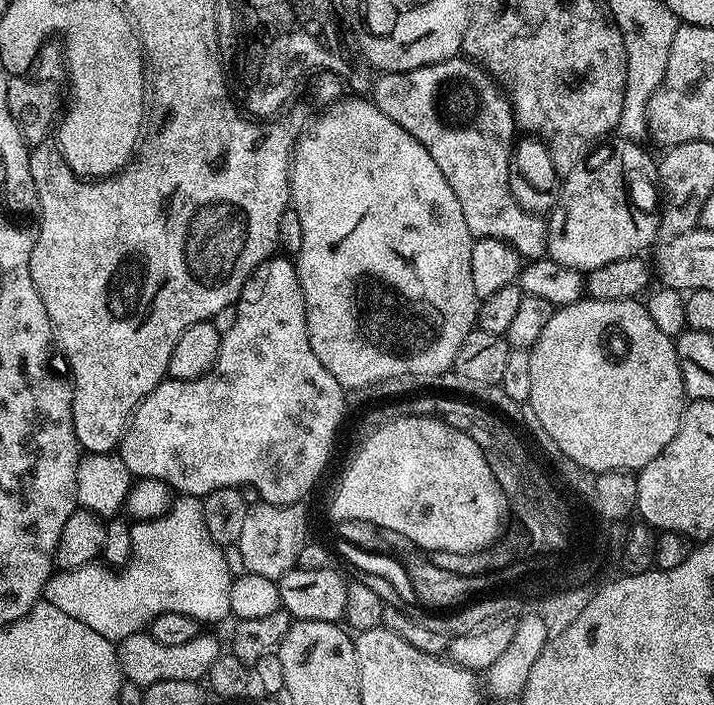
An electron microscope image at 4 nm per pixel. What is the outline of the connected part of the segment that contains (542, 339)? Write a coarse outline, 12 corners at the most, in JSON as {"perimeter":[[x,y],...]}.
{"perimeter":[[636,298],[557,307],[530,398],[562,454],[645,468],[686,407]]}

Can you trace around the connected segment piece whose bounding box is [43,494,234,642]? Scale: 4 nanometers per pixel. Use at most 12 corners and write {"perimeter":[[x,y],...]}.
{"perimeter":[[201,497],[133,523],[123,567],[53,571],[43,599],[113,642],[158,614],[232,616]]}

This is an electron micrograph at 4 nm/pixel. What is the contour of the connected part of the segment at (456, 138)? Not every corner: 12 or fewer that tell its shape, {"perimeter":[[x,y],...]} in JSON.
{"perimeter":[[464,58],[375,77],[370,99],[426,146],[473,237],[546,252],[508,185],[514,121]]}

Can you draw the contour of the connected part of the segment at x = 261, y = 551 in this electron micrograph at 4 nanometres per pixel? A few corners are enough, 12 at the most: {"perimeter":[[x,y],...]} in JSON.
{"perimeter":[[256,502],[238,542],[245,571],[278,580],[308,540],[305,506]]}

